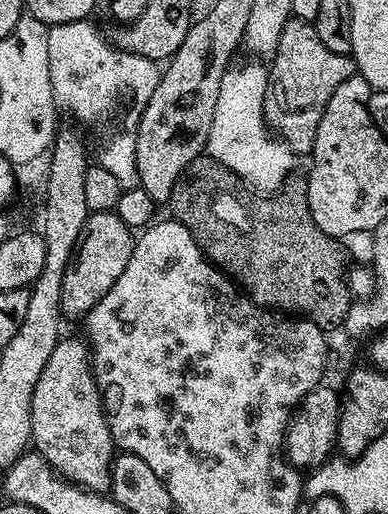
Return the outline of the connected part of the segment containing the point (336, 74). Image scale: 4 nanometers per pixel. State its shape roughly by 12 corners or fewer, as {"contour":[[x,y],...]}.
{"contour":[[290,18],[267,71],[265,123],[298,157],[355,74]]}

